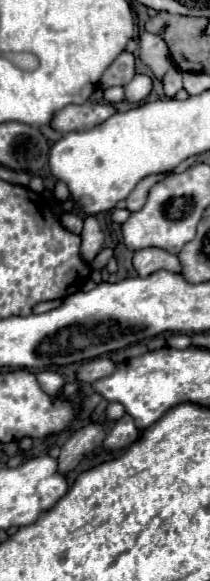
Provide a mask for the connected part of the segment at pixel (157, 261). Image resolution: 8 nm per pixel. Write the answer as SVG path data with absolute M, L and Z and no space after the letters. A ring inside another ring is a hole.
M144 248L136 250L132 264L140 276L148 276L156 270L170 270L170 272L180 272L180 262L178 256L162 250L162 248Z

